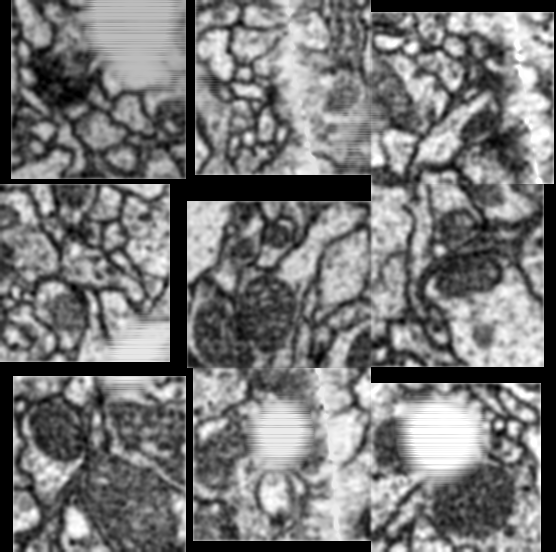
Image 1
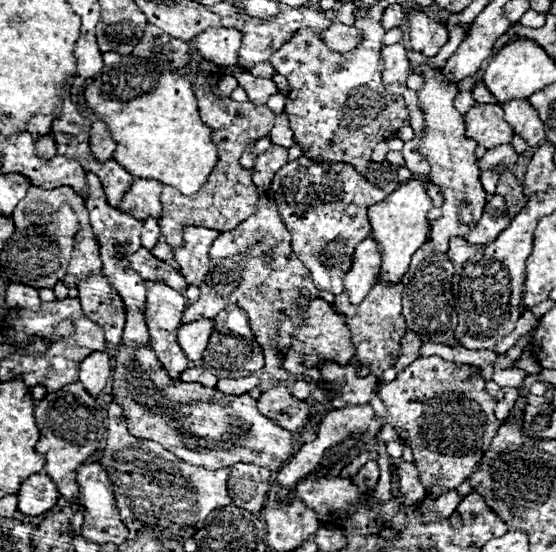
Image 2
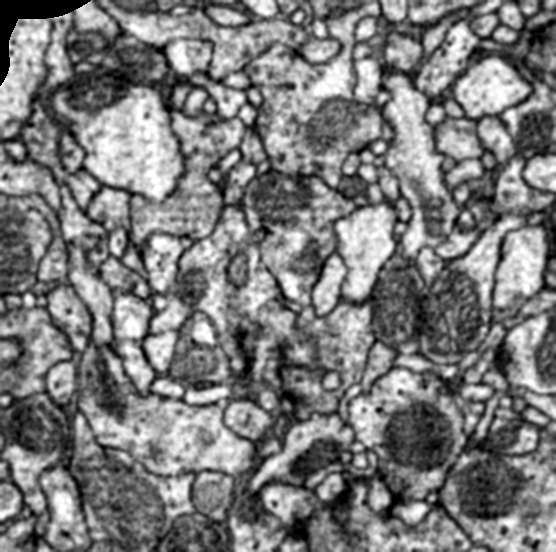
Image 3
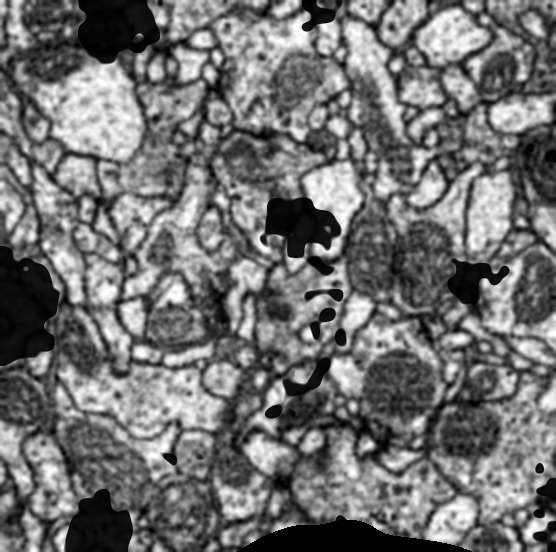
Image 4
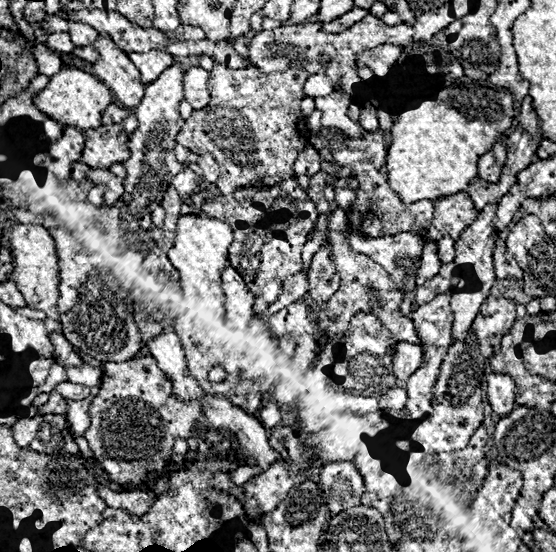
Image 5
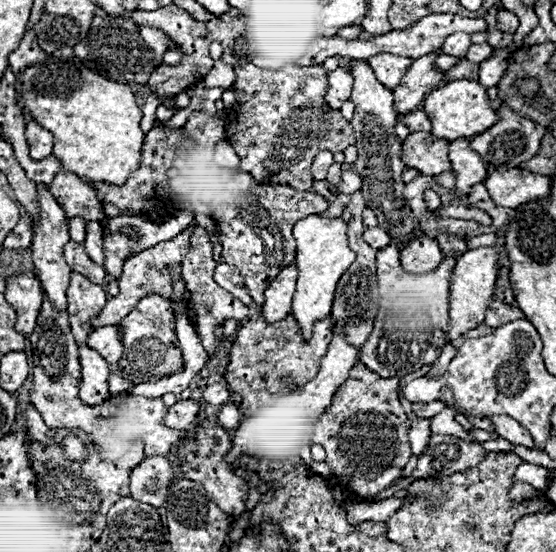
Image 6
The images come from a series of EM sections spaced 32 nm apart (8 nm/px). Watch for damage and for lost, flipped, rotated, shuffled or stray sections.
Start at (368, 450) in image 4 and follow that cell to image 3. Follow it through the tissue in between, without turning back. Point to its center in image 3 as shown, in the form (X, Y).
(380, 499)

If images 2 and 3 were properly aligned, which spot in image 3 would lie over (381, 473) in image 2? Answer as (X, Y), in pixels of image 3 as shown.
(347, 485)

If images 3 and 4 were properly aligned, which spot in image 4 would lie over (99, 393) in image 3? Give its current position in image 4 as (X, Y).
(78, 360)

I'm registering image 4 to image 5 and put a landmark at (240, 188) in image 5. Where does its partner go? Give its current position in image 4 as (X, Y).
(287, 138)

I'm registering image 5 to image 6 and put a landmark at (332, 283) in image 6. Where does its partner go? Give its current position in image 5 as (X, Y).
(187, 286)

